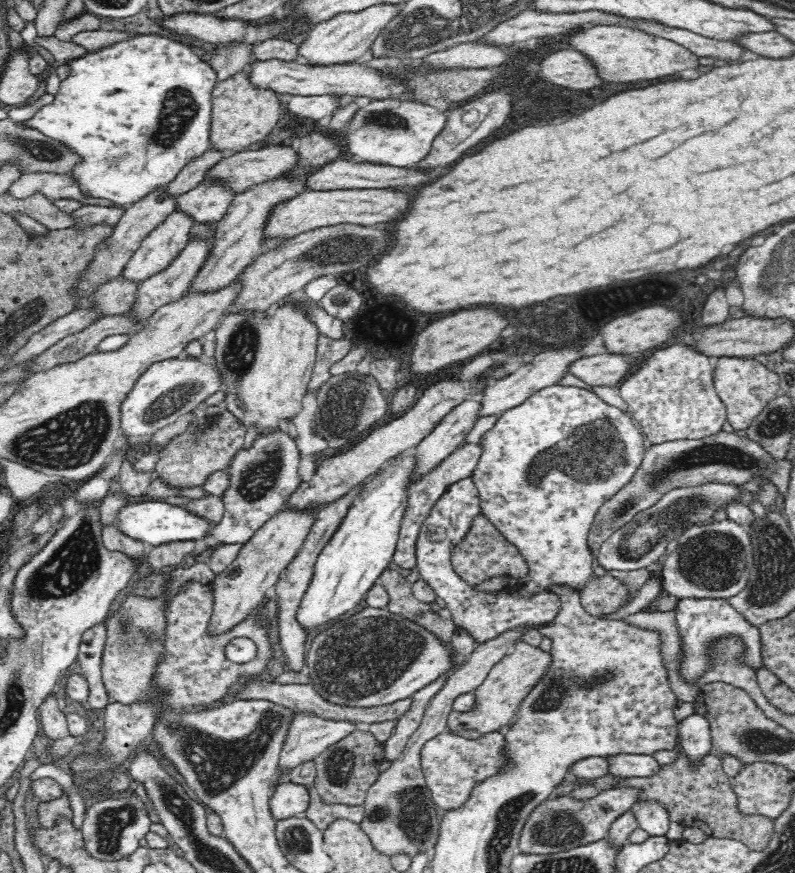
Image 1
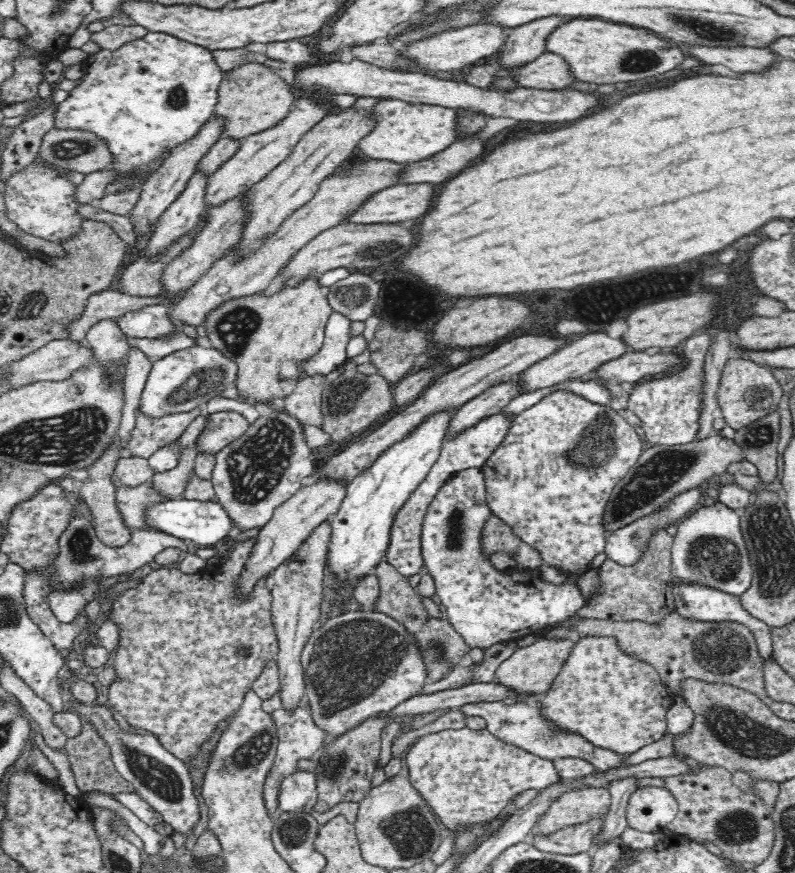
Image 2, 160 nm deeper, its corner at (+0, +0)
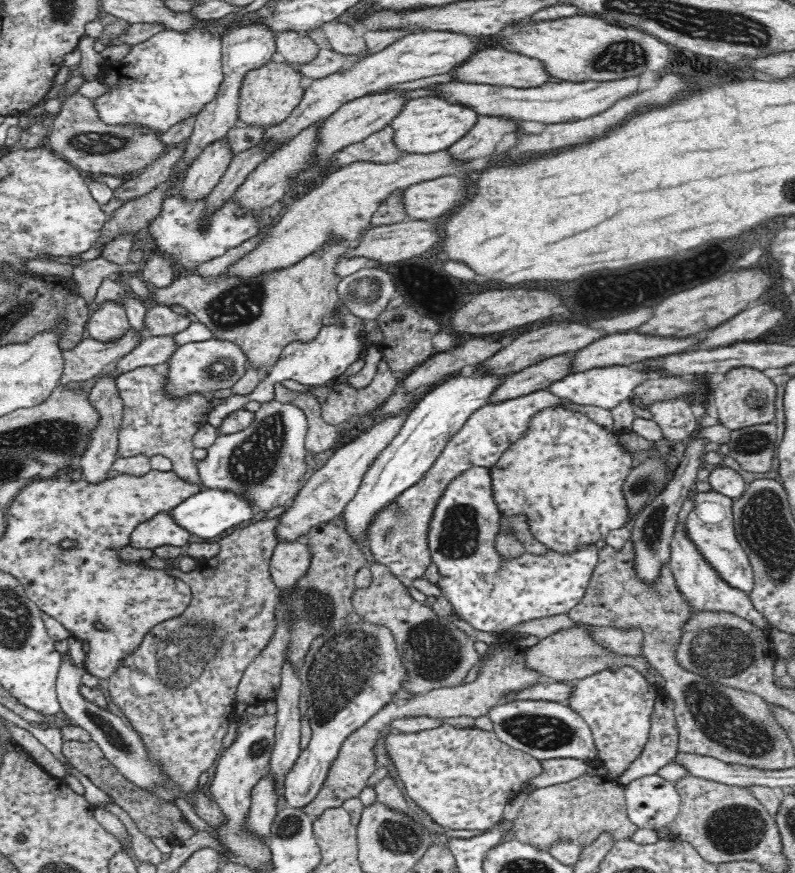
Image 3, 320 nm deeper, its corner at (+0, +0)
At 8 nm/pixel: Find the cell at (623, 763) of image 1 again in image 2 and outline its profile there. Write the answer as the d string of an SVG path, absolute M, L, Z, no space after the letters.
M477 702L465 704L459 708L467 716L482 716L487 722L487 730L499 740L512 746L528 751L540 758L553 761L554 759L579 758L590 762L596 769L608 770L620 766L624 755L608 749L594 746L586 738L574 731L566 731L558 727L543 714L543 708L538 703L522 702Z

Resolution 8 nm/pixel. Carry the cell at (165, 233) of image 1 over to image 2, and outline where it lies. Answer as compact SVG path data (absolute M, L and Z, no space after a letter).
M196 170L186 189L167 207L166 212L159 218L157 228L152 234L146 248L146 255L156 257L162 253L182 234L188 234L200 220L204 211L206 188L212 174Z

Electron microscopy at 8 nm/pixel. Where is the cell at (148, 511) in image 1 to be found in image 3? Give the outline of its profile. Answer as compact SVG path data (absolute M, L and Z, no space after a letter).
M204 488L202 492L194 494L190 498L178 504L175 509L171 510L173 519L191 534L196 534L200 538L216 538L222 532L252 520L258 512L257 506L253 505L243 494L236 494L231 490L220 490L219 488Z

